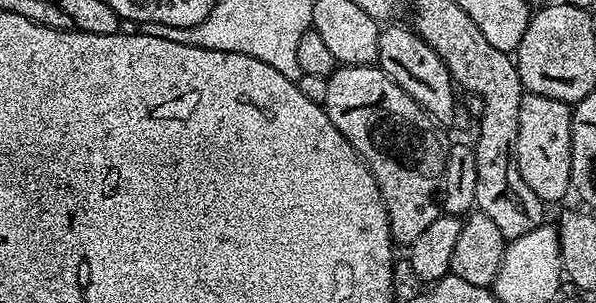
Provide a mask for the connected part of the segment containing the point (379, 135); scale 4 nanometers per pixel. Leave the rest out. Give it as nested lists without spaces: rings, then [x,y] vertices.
[[[344,65],[336,68],[327,78],[329,92],[325,95],[323,108],[337,131],[352,145],[355,153],[363,160],[368,171],[379,188],[383,206],[389,219],[389,231],[396,246],[409,247],[440,216],[441,209],[437,204],[437,182],[445,172],[445,144],[434,133],[433,122],[423,109],[389,75],[375,65]]]

